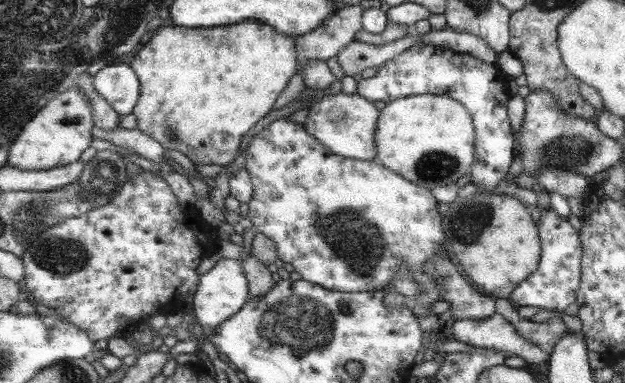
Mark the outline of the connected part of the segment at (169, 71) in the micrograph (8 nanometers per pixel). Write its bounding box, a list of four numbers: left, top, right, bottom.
[128,21,297,166]

